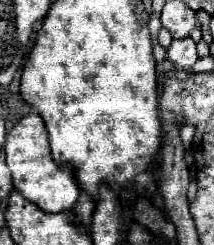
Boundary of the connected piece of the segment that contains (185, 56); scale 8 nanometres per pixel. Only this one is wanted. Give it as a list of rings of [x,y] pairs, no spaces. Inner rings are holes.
[[[181,38],[181,40],[173,40],[169,46],[169,60],[183,70],[189,70],[197,60],[197,50],[195,50],[195,42],[191,38]]]

